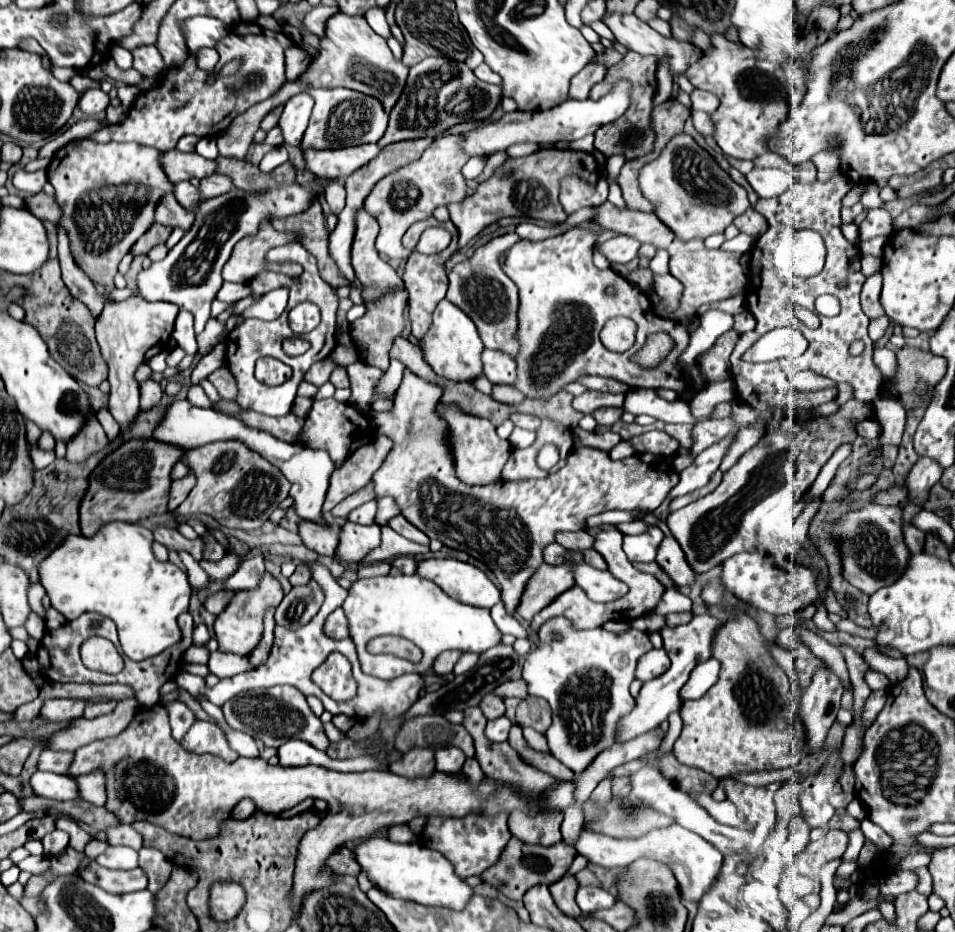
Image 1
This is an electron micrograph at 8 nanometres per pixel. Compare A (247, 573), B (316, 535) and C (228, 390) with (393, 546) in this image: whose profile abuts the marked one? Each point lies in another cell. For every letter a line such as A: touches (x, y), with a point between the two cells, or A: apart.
A: apart
B: apart
C: apart

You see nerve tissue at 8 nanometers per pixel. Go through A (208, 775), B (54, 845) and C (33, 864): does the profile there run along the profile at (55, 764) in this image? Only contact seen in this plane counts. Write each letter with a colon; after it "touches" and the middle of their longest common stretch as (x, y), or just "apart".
A: touches (71, 762)
B: apart
C: apart

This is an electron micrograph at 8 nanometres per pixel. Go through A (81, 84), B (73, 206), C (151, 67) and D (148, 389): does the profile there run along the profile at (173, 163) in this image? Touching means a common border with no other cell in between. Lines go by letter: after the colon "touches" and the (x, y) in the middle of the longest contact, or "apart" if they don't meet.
A: apart
B: touches (164, 169)
C: apart
D: apart

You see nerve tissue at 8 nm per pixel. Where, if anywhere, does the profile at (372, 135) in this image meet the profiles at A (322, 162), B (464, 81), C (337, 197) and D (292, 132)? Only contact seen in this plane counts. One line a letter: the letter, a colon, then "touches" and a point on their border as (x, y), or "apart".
A: touches (338, 147)
B: touches (386, 128)
C: apart
D: touches (309, 116)

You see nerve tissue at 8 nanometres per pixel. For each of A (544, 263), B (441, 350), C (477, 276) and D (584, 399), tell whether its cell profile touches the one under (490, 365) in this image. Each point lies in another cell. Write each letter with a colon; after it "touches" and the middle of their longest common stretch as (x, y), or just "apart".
A: touches (516, 370)
B: touches (481, 360)
C: touches (499, 350)
D: apart

